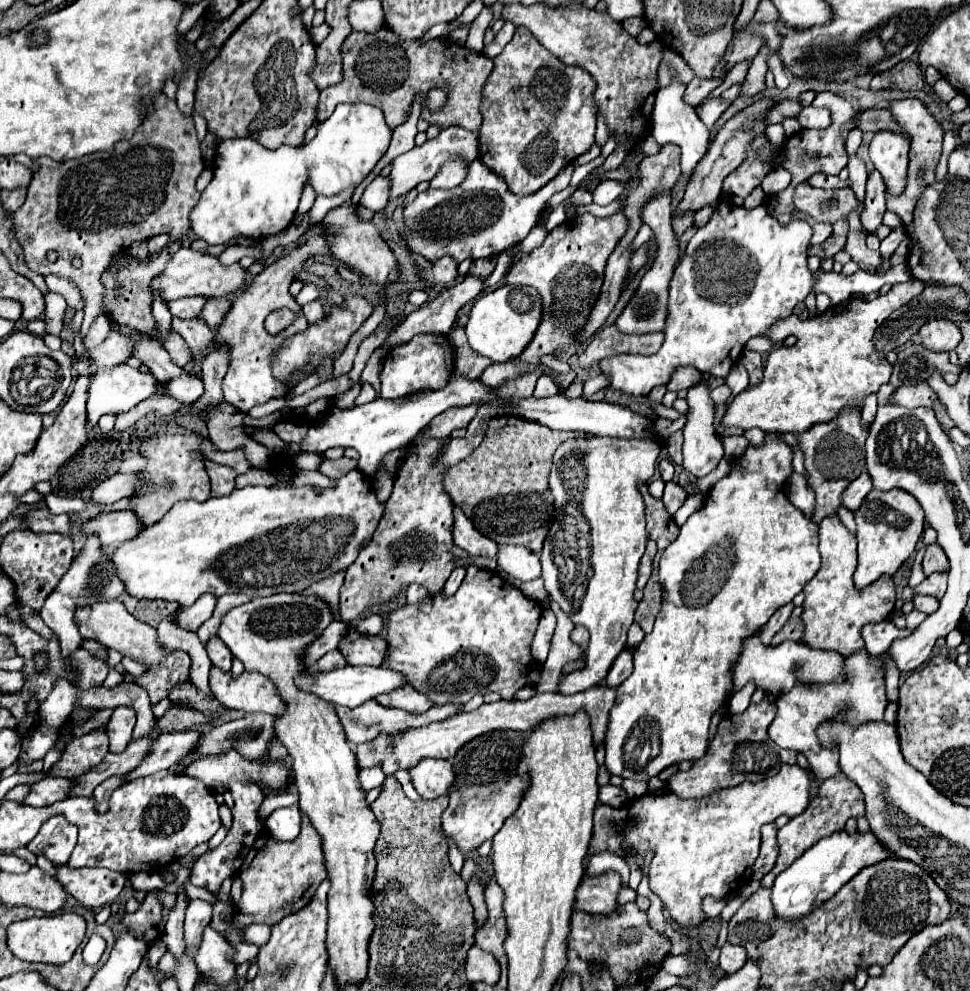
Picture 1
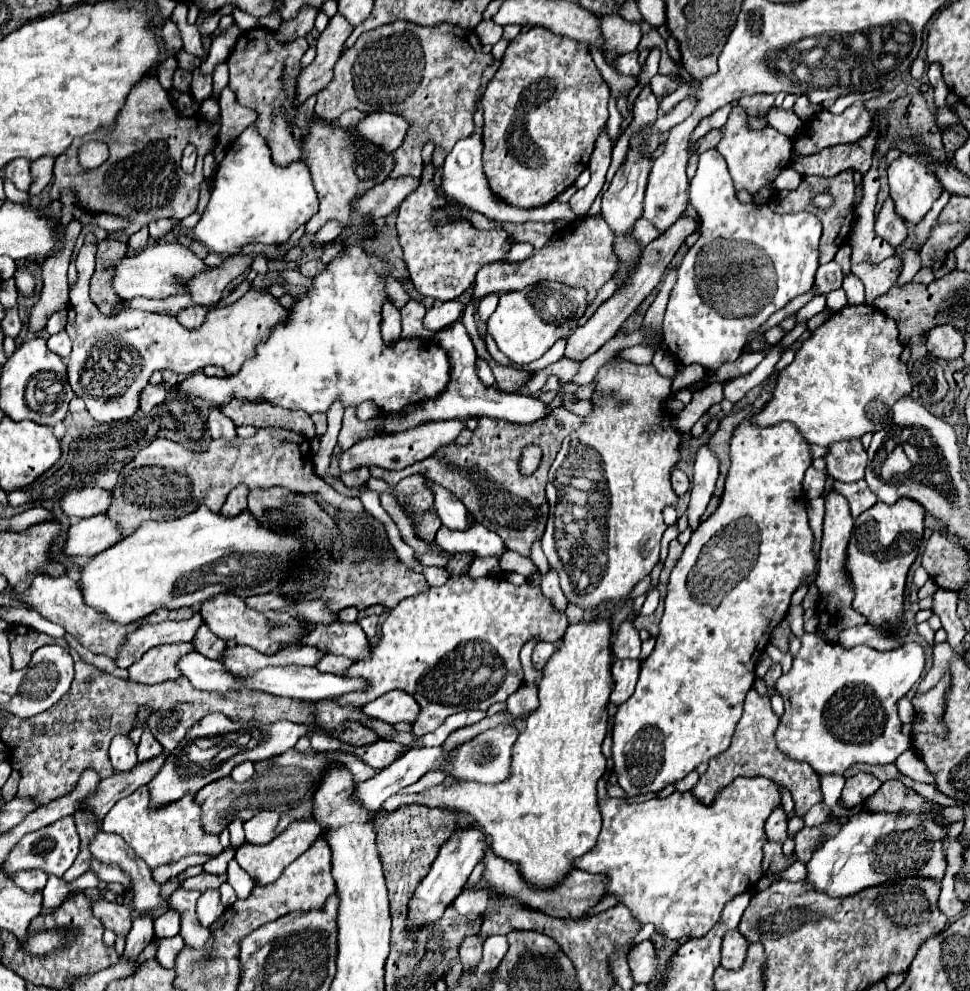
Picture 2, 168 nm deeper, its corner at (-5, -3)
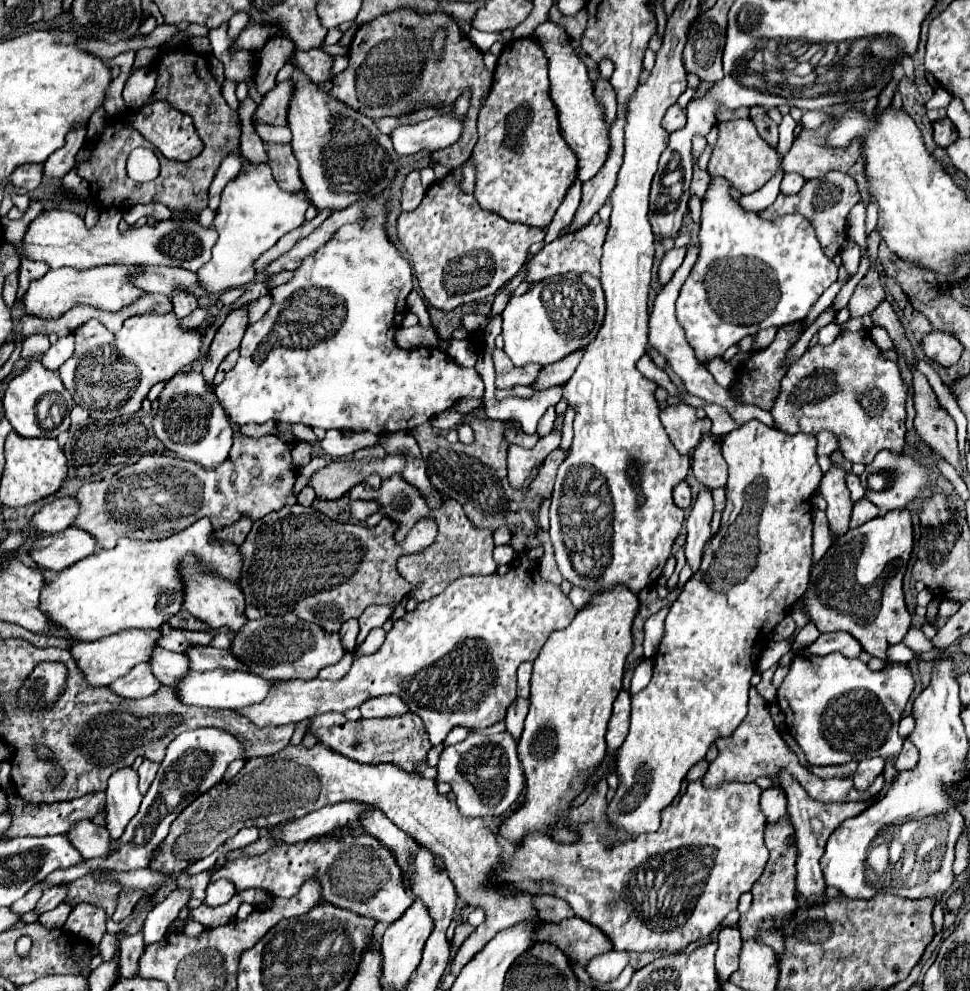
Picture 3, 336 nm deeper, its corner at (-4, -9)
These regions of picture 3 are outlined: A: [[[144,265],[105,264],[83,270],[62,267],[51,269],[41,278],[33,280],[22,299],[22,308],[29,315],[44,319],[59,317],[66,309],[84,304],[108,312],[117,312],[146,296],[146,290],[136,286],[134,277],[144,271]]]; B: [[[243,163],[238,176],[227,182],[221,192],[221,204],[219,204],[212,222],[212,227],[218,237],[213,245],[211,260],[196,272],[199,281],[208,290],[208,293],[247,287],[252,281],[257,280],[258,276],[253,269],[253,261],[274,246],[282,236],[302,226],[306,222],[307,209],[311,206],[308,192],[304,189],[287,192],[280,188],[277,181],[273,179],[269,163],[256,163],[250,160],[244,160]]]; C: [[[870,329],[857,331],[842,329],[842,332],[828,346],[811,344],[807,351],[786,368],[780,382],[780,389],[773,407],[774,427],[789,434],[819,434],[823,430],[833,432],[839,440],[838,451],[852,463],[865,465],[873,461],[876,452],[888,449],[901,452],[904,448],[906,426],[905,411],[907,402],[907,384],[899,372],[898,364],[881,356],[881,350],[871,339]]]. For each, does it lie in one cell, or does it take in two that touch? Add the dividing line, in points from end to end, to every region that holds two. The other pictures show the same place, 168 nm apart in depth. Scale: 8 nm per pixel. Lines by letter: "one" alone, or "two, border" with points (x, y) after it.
A: one
B: one
C: one

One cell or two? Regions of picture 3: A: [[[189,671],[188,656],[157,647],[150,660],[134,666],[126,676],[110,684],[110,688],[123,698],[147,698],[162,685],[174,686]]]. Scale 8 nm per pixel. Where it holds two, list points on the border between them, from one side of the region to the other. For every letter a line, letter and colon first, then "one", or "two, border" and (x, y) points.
A: two, border (148, 661), (151, 665), (152, 674), (162, 684)

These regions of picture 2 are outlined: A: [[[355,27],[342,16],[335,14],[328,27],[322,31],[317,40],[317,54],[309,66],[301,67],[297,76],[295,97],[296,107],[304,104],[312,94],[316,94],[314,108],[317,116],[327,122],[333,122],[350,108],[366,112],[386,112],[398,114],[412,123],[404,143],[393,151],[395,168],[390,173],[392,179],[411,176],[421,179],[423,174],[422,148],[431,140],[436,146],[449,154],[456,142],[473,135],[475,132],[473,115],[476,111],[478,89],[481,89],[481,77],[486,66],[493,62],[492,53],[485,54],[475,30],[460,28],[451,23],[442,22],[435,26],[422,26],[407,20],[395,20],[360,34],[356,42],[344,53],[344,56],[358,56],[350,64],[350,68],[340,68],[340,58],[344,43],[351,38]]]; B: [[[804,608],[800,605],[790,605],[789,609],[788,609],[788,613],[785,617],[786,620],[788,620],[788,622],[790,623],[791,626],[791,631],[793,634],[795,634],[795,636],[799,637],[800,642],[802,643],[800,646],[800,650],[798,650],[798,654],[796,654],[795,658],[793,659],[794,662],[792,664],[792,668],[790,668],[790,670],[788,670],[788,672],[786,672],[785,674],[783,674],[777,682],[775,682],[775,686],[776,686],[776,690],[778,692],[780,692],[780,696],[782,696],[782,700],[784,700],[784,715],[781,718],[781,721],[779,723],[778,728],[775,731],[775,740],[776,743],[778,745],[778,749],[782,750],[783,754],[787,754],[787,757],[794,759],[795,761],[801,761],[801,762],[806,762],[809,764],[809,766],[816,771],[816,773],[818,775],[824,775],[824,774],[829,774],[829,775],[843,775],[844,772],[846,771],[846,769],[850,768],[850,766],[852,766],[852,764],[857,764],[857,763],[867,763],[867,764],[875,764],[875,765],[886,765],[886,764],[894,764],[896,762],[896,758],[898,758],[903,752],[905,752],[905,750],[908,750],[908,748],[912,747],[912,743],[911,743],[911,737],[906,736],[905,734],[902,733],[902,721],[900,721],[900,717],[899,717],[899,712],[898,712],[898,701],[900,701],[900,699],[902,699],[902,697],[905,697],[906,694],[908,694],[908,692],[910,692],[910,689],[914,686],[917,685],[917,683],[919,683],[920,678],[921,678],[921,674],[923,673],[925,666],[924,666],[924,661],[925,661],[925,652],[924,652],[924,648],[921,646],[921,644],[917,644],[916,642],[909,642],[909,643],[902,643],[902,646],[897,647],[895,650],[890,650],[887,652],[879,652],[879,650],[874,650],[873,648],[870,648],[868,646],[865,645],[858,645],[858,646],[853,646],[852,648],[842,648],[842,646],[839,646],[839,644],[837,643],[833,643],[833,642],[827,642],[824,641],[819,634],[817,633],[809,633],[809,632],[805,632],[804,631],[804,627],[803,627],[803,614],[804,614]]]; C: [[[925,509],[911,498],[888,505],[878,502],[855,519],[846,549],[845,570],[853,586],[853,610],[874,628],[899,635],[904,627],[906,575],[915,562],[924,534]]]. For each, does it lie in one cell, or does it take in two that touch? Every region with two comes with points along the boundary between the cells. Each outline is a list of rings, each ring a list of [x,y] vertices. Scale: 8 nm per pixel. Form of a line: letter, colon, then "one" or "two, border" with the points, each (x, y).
A: two, border (338, 60), (333, 66), (331, 80), (317, 95)
B: one
C: one

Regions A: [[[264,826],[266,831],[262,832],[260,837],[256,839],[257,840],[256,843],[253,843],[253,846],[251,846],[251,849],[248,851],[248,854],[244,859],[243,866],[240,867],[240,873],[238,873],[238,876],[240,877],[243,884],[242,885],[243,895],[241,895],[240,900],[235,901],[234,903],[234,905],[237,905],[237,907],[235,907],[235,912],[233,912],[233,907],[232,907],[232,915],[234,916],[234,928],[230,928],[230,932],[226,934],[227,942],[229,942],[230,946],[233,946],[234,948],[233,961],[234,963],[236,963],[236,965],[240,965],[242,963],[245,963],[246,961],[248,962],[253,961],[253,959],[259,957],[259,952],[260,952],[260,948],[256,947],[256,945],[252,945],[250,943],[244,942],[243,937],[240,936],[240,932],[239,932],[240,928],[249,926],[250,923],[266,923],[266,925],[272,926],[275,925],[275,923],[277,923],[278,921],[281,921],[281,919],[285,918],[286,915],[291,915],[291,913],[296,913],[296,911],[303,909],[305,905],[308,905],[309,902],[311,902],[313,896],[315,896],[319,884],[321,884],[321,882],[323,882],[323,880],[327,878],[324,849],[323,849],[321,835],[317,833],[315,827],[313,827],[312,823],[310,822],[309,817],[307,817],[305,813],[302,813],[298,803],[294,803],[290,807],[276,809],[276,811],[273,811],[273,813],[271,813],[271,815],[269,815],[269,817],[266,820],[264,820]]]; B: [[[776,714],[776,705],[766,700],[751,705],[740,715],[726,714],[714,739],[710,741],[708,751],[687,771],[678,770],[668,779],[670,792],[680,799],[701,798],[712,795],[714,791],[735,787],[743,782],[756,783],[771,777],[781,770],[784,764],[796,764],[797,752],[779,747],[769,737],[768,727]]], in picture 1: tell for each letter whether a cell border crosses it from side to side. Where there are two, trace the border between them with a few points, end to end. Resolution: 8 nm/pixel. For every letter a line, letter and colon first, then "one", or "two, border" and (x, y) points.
A: two, border (301, 812), (300, 829), (291, 840), (278, 841), (266, 829)
B: one

